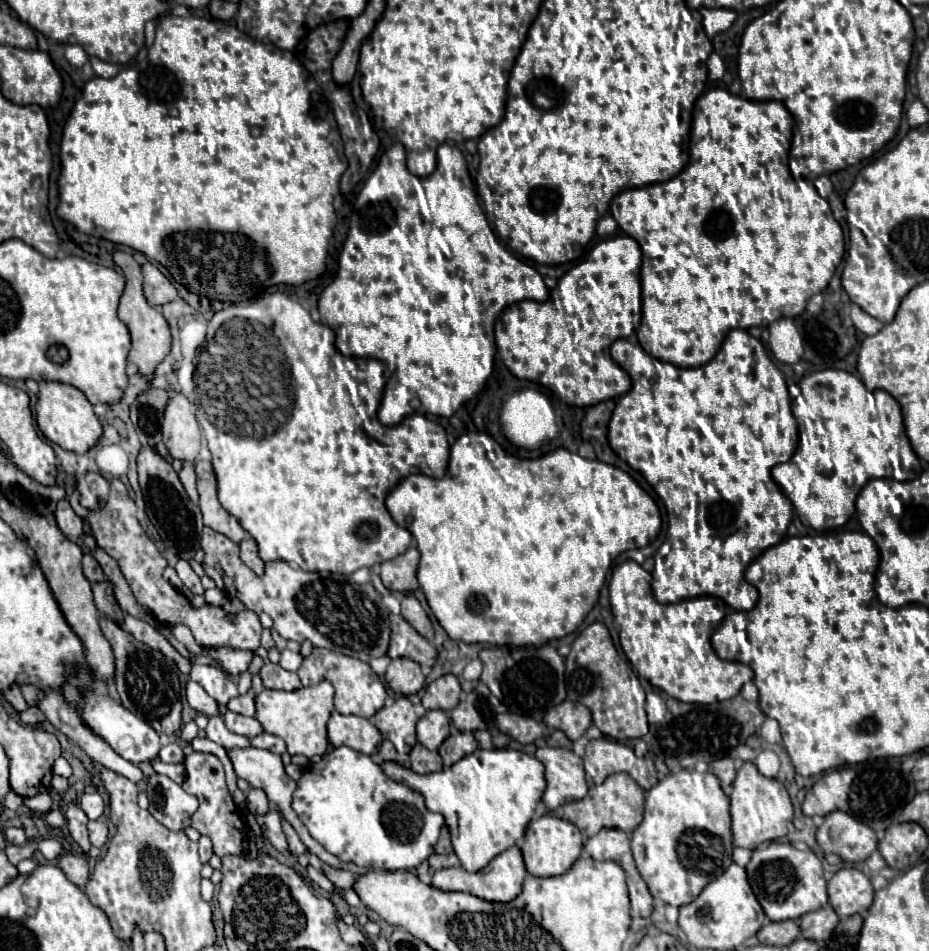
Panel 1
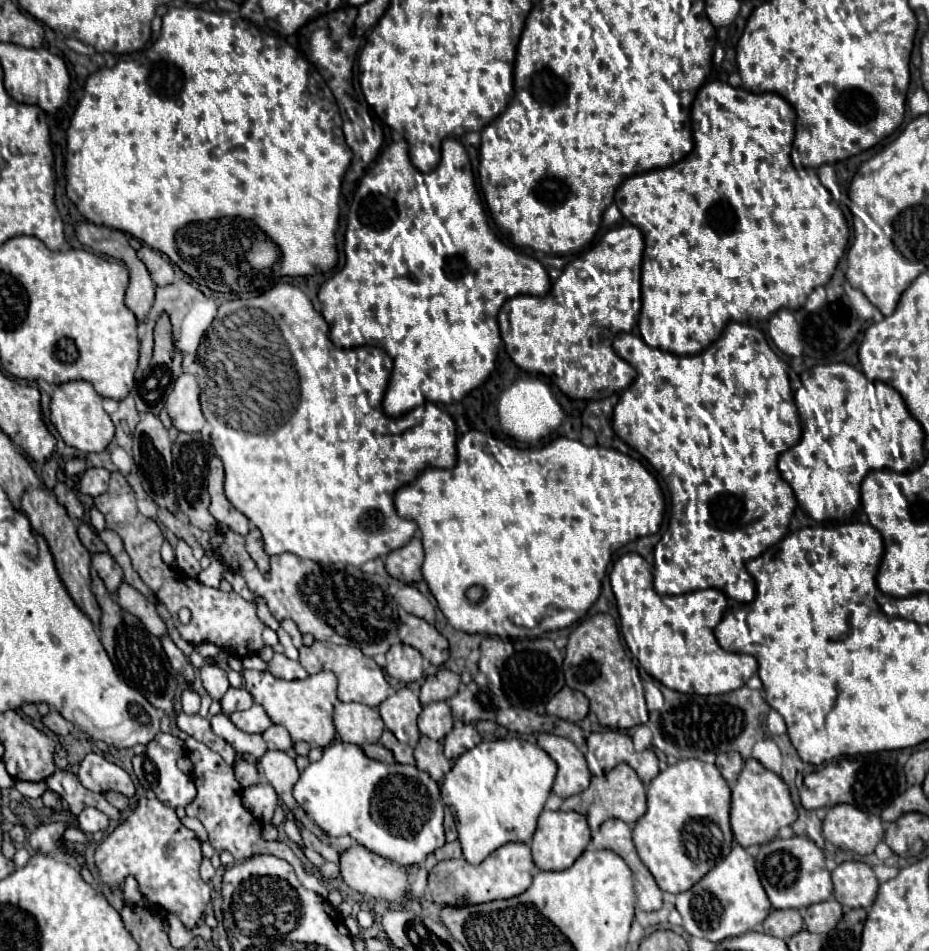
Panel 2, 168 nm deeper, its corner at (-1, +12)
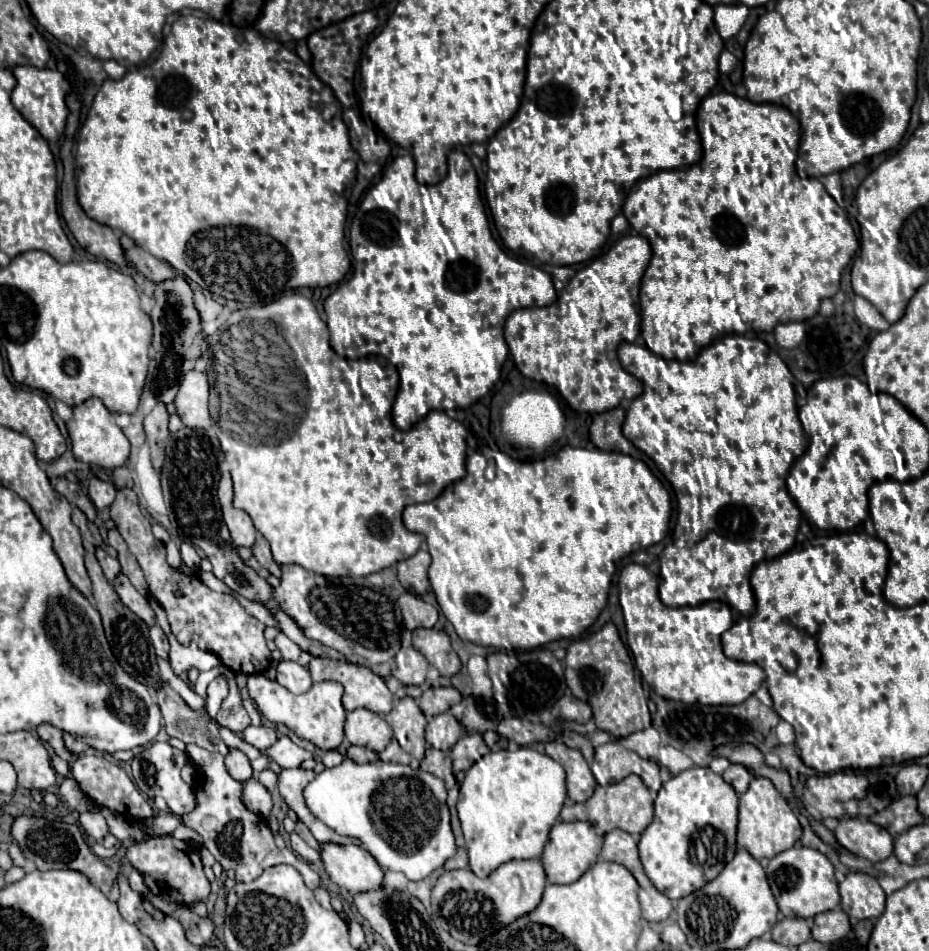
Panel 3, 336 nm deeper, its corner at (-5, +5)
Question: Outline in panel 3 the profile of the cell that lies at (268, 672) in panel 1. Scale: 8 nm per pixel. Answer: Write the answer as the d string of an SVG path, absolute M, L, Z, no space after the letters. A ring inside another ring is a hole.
M280 660L276 680L278 680L284 688L288 688L292 694L304 694L304 692L308 692L310 686L312 686L312 678L310 678L308 670L306 670L304 666L300 666L298 662Z

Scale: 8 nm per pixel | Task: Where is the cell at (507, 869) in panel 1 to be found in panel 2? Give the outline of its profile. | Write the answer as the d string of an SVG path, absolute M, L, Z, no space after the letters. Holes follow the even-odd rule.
M506 843L480 865L470 865L466 859L440 861L428 875L428 893L436 905L448 907L510 899L522 895L532 885L534 871L536 867L530 855L530 847L526 843Z

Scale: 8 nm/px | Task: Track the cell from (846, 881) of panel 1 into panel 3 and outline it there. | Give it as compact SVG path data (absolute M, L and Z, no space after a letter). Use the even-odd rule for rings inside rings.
M848 872L840 884L840 906L854 921L875 919L884 912L884 890L864 872Z

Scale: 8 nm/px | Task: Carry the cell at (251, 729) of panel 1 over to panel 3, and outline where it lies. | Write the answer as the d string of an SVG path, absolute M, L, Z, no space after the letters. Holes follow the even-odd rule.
M260 724L260 726L248 726L244 732L242 732L242 740L246 740L248 744L252 744L254 748L258 748L258 750L268 750L274 742L276 742L276 738L278 738L278 734L276 734L276 730L274 728L270 728L270 726L264 726L264 724Z

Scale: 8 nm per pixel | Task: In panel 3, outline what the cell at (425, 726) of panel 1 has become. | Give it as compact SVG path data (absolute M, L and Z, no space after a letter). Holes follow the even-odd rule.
M450 712L434 716L426 726L426 742L432 748L444 750L444 752L448 752L456 744L460 734L462 734L462 726Z

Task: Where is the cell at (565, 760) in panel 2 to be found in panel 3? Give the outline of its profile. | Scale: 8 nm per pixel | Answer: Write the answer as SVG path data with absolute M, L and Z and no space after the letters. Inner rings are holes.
M548 742L546 754L554 758L566 770L566 790L572 802L586 802L596 786L592 770L578 750L568 748L562 742Z

